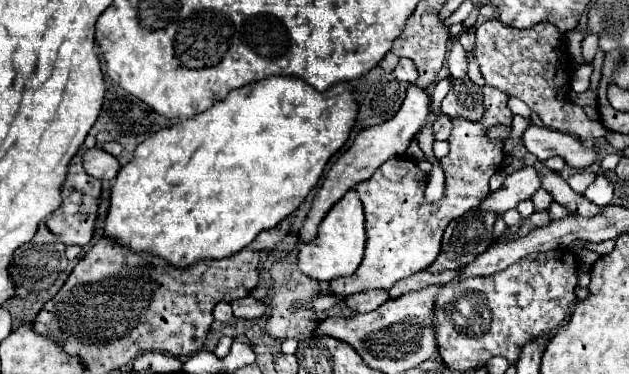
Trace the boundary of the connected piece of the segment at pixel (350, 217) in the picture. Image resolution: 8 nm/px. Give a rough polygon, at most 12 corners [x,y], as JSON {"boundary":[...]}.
{"boundary":[[351,189],[327,213],[297,265],[311,279],[353,275],[365,215]]}

